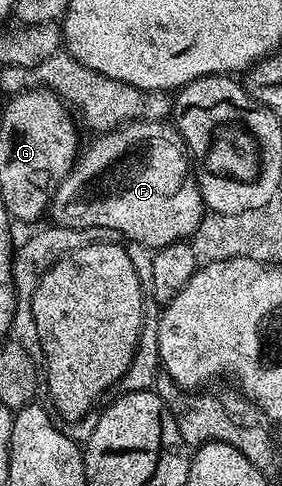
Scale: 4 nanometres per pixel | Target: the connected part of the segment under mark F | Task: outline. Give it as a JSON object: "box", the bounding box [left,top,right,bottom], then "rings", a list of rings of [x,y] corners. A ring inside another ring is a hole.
{"box":[50,121,206,249],"rings":[[[133,121],[117,127],[114,131],[97,134],[95,138],[89,147],[87,144],[77,154],[72,168],[55,184],[51,192],[50,216],[52,215],[53,224],[62,227],[114,229],[117,236],[145,243],[153,249],[179,243],[195,235],[198,225],[204,220],[206,208],[193,164],[188,164],[190,152],[171,122]]]}

